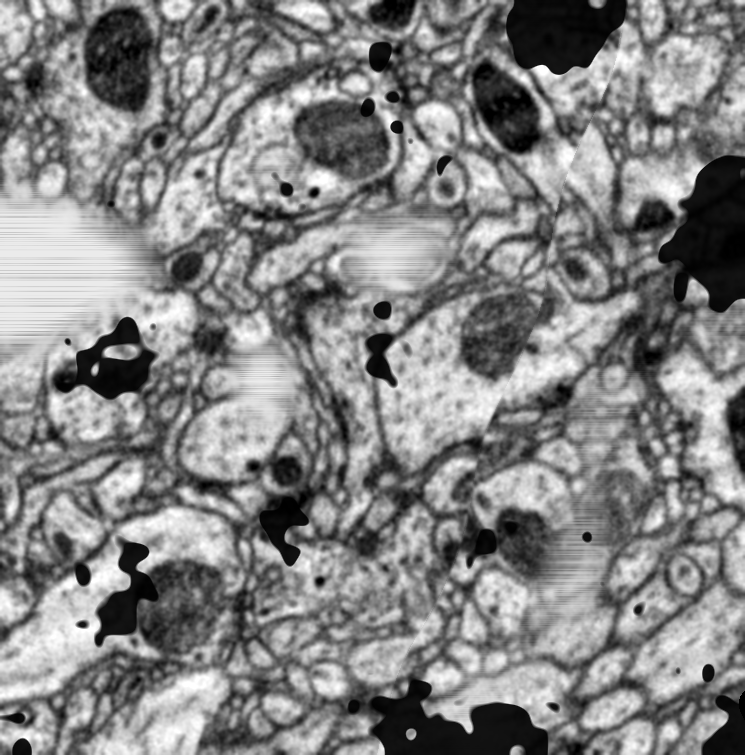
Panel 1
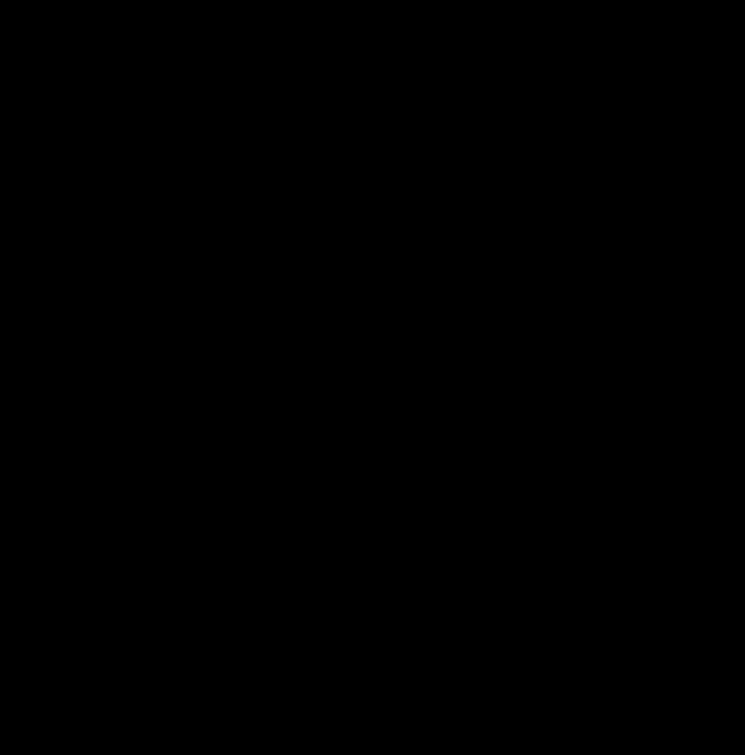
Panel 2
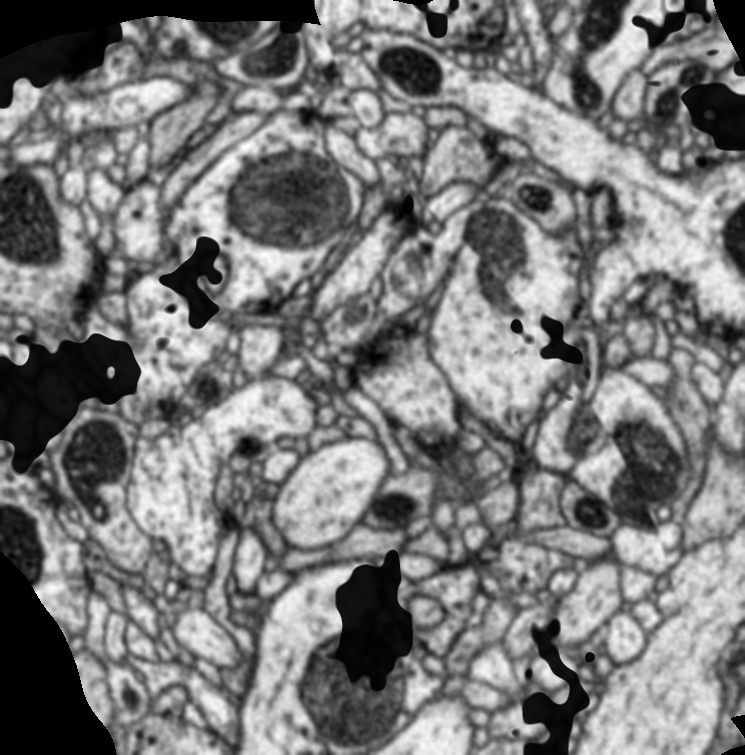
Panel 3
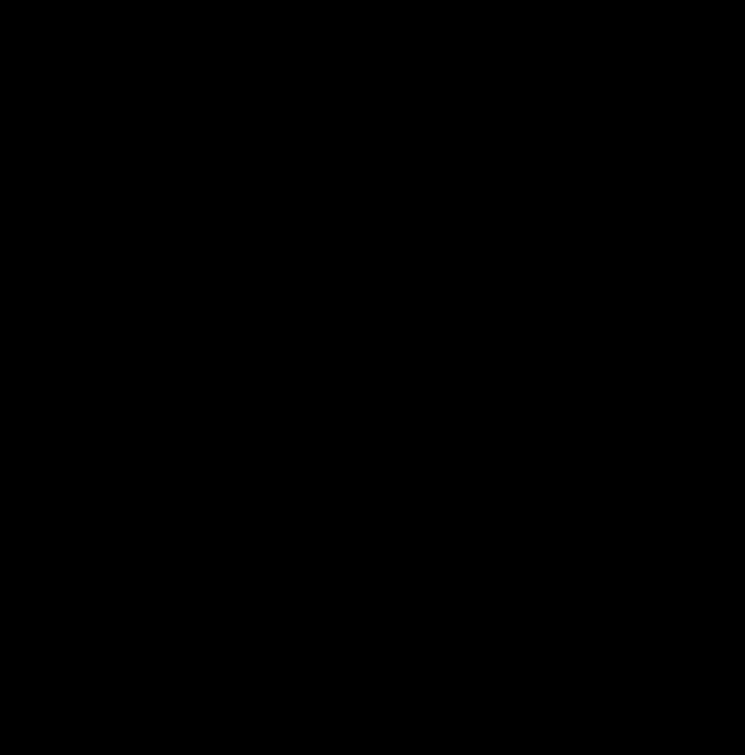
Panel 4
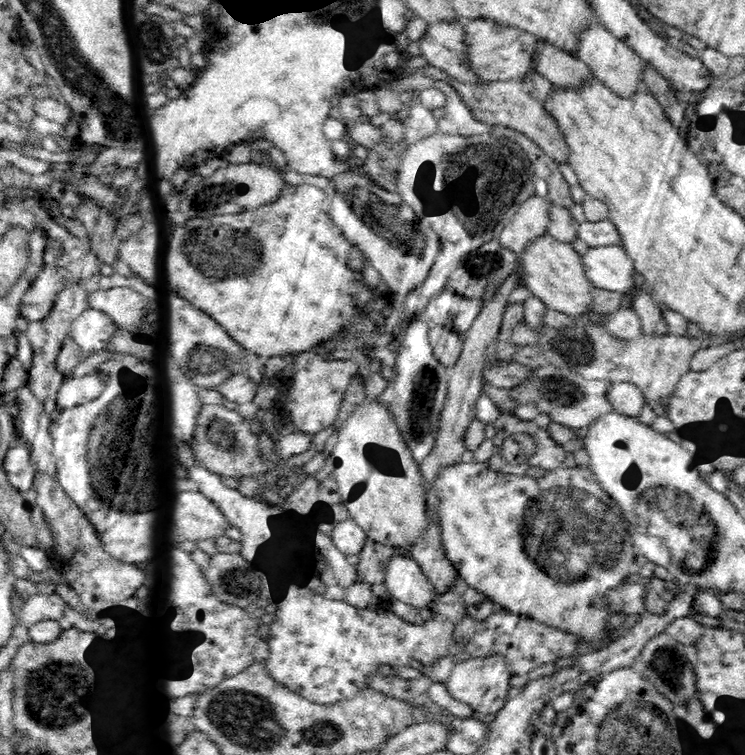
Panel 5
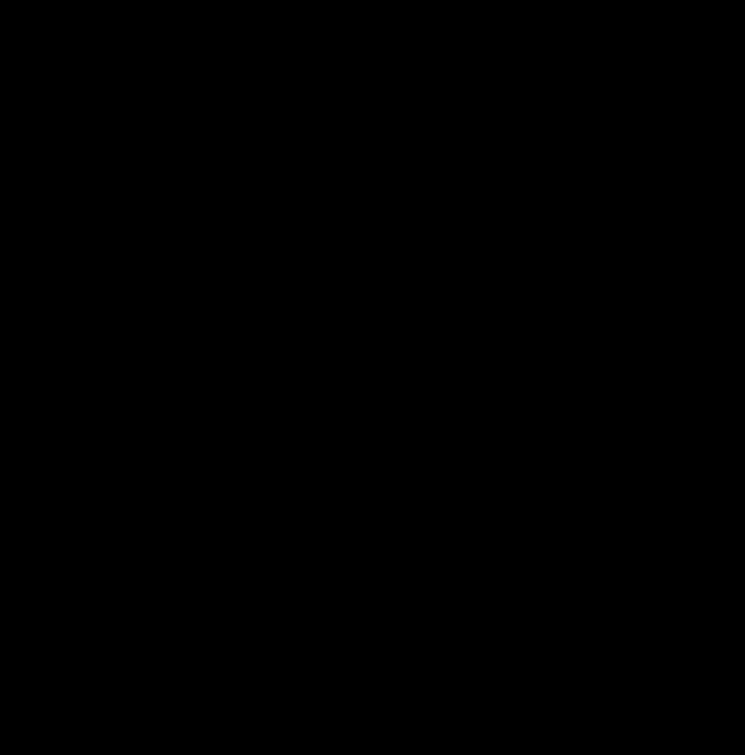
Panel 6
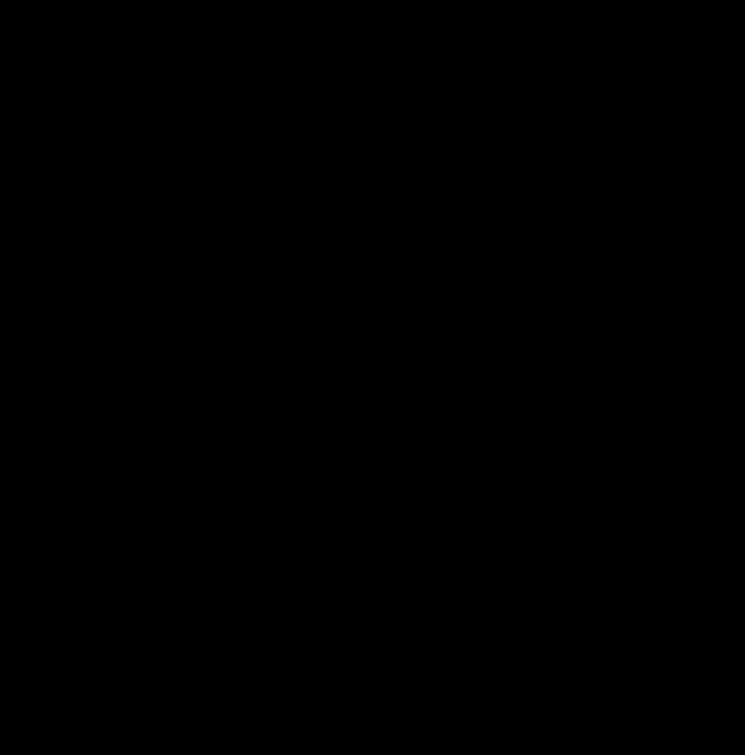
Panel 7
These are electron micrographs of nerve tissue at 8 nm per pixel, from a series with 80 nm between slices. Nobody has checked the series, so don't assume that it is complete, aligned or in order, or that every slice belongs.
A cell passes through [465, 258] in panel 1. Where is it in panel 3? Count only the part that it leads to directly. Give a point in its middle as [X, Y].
[456, 155]

